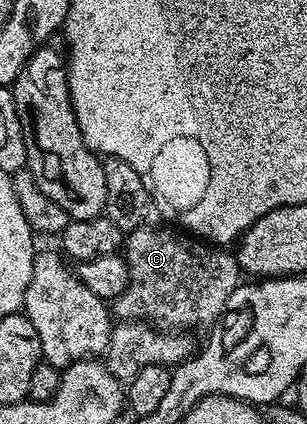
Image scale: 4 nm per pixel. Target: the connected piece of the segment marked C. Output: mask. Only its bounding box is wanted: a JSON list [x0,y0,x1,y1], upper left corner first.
[112,225,243,331]

